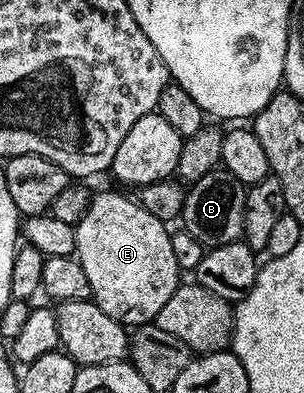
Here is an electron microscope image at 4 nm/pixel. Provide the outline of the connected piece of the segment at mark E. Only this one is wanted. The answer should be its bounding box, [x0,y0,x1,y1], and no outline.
[75,192,183,328]

